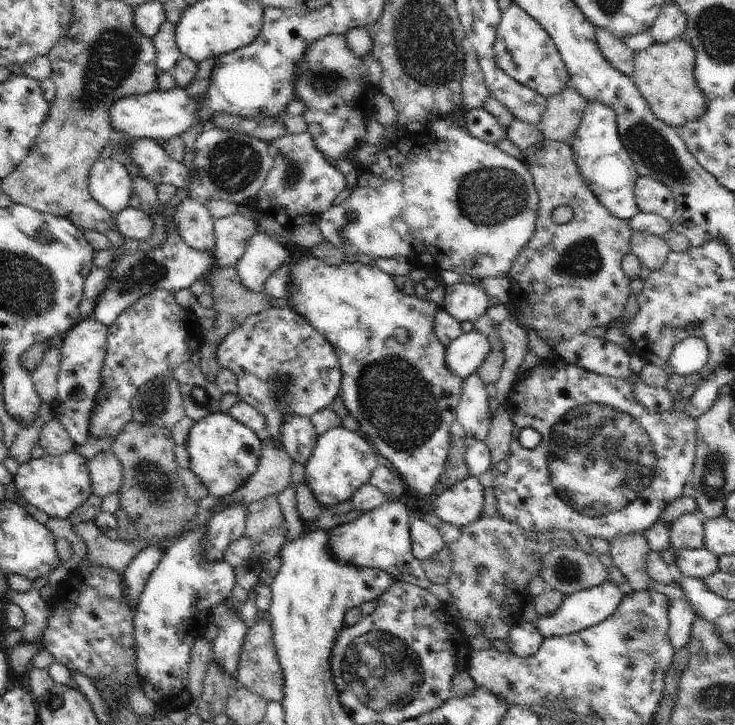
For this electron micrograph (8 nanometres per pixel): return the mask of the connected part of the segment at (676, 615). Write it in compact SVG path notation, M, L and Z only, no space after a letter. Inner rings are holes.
M669 598L668 600L669 637L677 651L688 646L691 641L693 623L700 617L694 612L689 602Z

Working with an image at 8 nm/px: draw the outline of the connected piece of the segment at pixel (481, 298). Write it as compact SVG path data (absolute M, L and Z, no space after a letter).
M461 282L445 286L441 308L460 324L464 321L475 323L490 308L489 299L486 291L480 286Z

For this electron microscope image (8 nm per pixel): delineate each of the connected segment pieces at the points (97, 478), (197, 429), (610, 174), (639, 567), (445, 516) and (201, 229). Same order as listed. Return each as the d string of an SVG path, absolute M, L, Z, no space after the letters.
M111 450L102 451L89 460L89 475L93 494L100 498L119 493L123 485L122 463Z
M222 411L195 422L185 445L190 457L189 469L206 486L208 496L215 499L236 492L260 466L262 443L258 435Z
M591 101L583 112L581 123L570 137L574 162L578 165L583 181L604 208L615 217L629 221L639 213L634 187L638 171L618 136L617 118L613 108Z
M646 532L617 534L611 538L609 547L613 563L634 591L652 589L645 569L646 554L651 550Z
M468 476L433 496L429 515L435 516L440 522L450 522L460 529L470 526L482 514L484 489L478 477Z
M196 197L186 199L175 212L175 223L188 246L197 251L212 252L215 247L214 218L204 202Z

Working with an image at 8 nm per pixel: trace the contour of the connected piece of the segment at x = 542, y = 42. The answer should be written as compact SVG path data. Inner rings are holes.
M514 2L501 12L494 52L495 61L508 76L545 97L570 84L569 74L552 37L537 20Z

